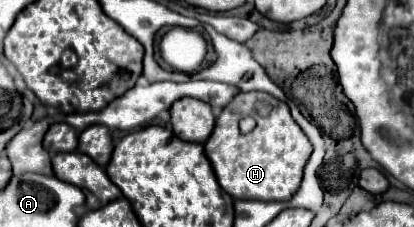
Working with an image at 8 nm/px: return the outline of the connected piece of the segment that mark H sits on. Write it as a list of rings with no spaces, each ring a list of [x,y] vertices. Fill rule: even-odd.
[[[239,91],[221,111],[221,115],[217,117],[215,121],[215,129],[211,133],[211,137],[207,139],[205,143],[205,155],[209,157],[211,165],[213,165],[213,171],[217,175],[217,181],[219,185],[233,197],[233,199],[263,199],[263,201],[287,201],[289,197],[293,197],[293,193],[299,189],[301,185],[301,179],[303,179],[303,167],[311,155],[311,143],[309,139],[305,137],[305,133],[301,131],[301,127],[293,121],[291,113],[289,113],[289,107],[275,99],[273,95],[269,93],[263,93],[263,91],[249,91],[249,93],[243,93]],[[255,101],[267,101],[271,105],[271,111],[269,115],[259,115],[255,113]],[[251,115],[257,125],[251,133],[243,135],[239,131],[239,121],[243,117]]]

